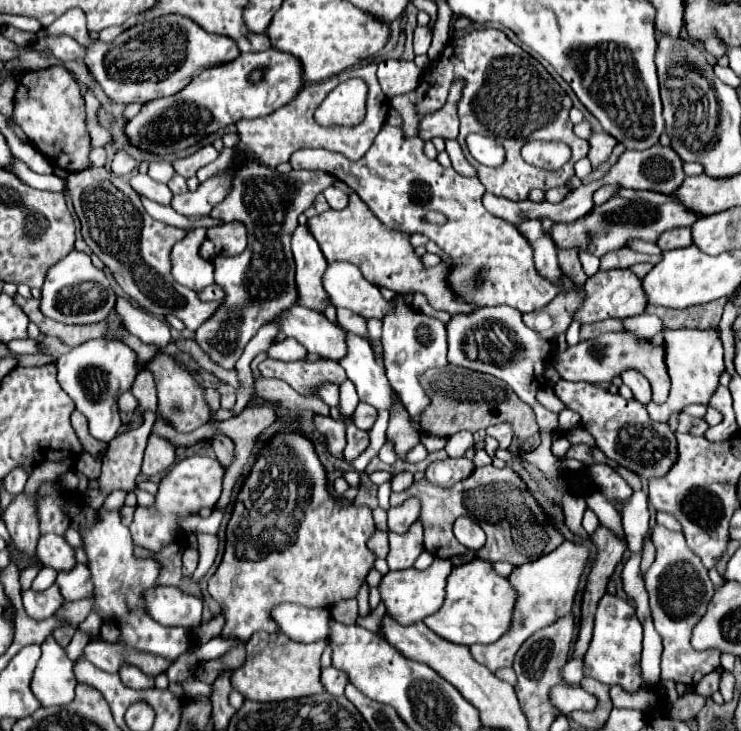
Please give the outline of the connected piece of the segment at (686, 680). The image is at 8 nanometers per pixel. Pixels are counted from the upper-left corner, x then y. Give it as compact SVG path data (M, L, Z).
M654 525L650 537L652 543L656 545L656 559L644 573L644 583L650 597L654 627L664 645L660 677L664 681L674 681L674 683L684 683L688 687L694 687L704 675L720 669L720 655L722 655L720 651L714 649L696 651L690 645L694 623L698 623L698 619L702 619L702 615L706 613L706 607L714 597L716 589L708 577L708 569L702 565L698 555L694 555L686 547L686 537L682 533L668 531L662 525Z

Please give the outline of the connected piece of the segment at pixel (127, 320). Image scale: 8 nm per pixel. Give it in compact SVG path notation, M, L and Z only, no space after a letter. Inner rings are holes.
M118 297L114 311L122 319L124 327L130 333L134 333L136 337L140 337L144 343L156 343L158 347L164 347L164 345L168 345L168 341L172 341L168 323L164 323L162 319L158 319L142 309L132 307L128 299Z

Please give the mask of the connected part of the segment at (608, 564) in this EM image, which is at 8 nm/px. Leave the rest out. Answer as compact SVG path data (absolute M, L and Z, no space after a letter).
M600 525L592 533L592 541L596 545L596 557L586 581L584 601L582 601L582 617L580 617L580 635L574 647L574 655L580 657L592 639L594 629L594 611L598 607L598 601L602 599L606 591L606 583L610 575L614 573L616 565L622 559L622 553L626 551L626 541L616 537L614 531L610 531L606 525Z

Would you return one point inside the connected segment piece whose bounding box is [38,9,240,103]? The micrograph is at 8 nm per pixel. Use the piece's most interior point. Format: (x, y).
(155, 59)

